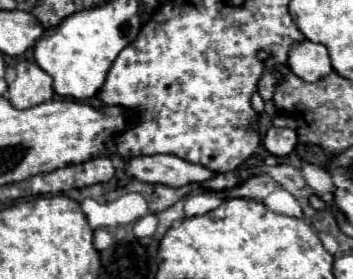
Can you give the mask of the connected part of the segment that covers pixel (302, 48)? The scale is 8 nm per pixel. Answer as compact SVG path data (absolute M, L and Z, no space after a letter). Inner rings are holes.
M302 41L292 47L288 55L288 67L294 75L306 81L320 81L334 71L328 49L312 41Z

